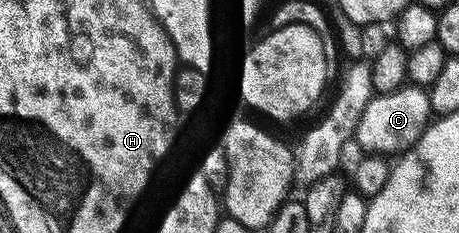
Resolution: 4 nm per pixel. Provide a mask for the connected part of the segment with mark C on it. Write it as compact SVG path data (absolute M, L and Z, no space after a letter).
M406 84L399 90L381 93L368 108L361 118L360 123L354 131L354 142L361 146L365 155L391 156L390 154L403 155L411 151L429 129L430 123L434 118L434 107L427 89L413 84Z

